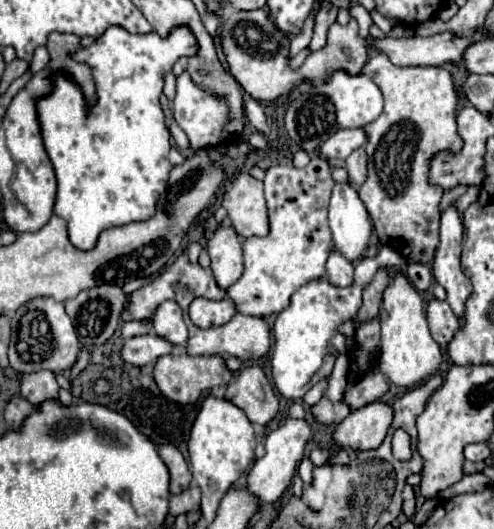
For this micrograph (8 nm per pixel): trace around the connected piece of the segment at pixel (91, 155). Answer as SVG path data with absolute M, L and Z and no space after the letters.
M114 25L110 29L106 29L106 33L102 37L98 37L90 47L82 47L74 53L70 53L70 57L78 63L86 63L92 71L92 79L94 79L94 85L96 85L96 103L88 107L86 103L86 97L80 89L80 85L76 85L76 81L72 81L72 77L68 73L64 73L62 69L56 71L52 75L52 91L50 95L46 97L40 97L36 101L36 113L38 113L38 121L40 121L40 131L42 131L42 139L44 139L44 147L48 151L48 157L54 165L54 171L56 171L56 179L58 179L58 195L56 195L56 203L54 203L54 213L58 217L62 217L68 225L68 239L74 247L78 249L92 249L100 231L104 229L110 229L110 227L118 227L118 225L126 225L126 223L132 223L132 221L146 221L148 217L152 217L152 213L156 211L156 201L158 197L166 191L166 183L168 183L168 171L170 171L170 161L168 161L168 151L170 151L170 131L164 123L164 113L162 113L162 107L160 107L160 95L162 95L162 83L164 83L164 75L168 71L172 71L172 65L176 63L178 57L182 55L196 55L196 39L194 35L190 33L190 29L186 27L178 27L174 29L166 39L160 39L158 33L148 33L148 35L132 35L128 33L126 29Z

